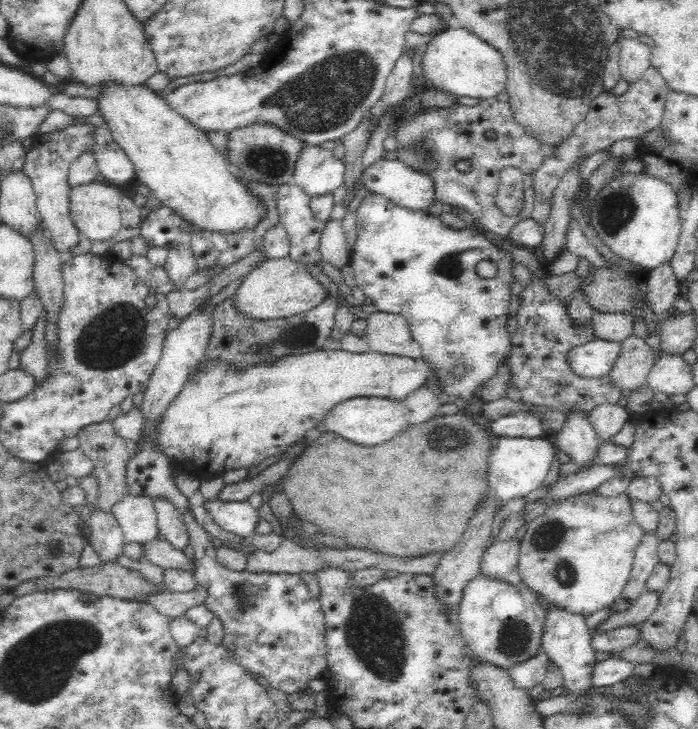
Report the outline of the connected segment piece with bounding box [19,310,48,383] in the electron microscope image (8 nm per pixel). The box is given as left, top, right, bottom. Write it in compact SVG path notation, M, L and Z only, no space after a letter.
M43 310L31 329L30 344L19 352L19 369L29 374L37 383L42 382L48 374L44 330L46 330L46 312Z

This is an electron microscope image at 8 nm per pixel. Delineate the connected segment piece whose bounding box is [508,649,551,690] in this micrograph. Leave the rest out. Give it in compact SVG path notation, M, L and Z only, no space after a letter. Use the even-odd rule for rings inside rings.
M541 649L528 660L511 666L508 669L508 673L510 673L510 677L512 677L516 687L528 690L544 680L550 661L546 651Z

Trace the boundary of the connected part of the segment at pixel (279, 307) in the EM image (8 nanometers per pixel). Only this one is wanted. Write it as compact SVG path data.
M290 257L268 259L254 266L243 278L243 282L234 294L236 311L244 317L277 319L302 314L318 306L329 292L314 279L306 266Z

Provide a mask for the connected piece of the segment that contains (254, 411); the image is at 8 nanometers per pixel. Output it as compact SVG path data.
M318 349L306 354L282 356L274 364L250 366L240 372L227 362L208 360L197 365L186 384L166 408L158 430L154 430L158 447L164 450L173 465L180 466L186 474L208 479L218 470L250 469L268 456L283 453L289 446L302 439L307 430L316 428L325 416L340 402L358 396L374 396L390 400L404 400L406 396L426 384L440 386L436 371L424 357L406 357L368 351L361 353L345 350Z

